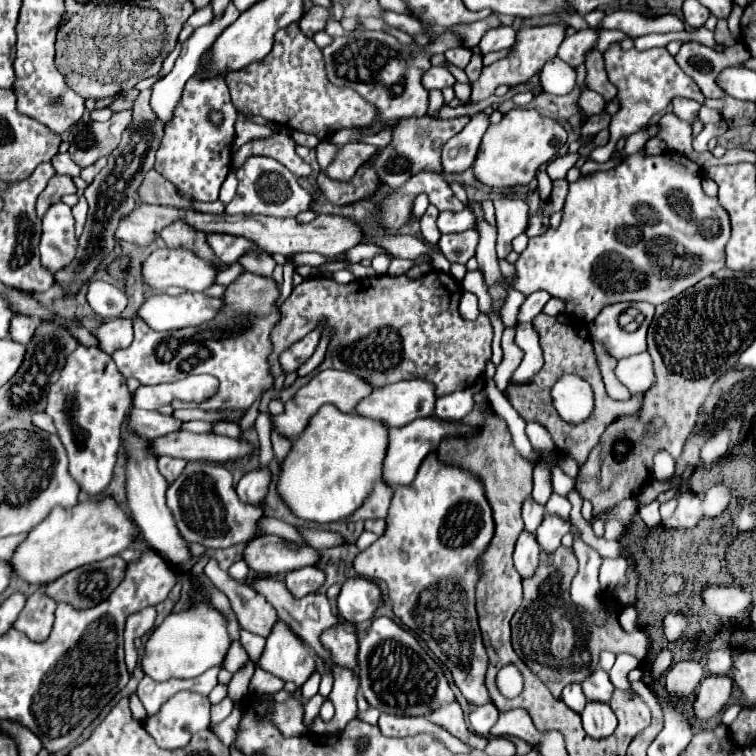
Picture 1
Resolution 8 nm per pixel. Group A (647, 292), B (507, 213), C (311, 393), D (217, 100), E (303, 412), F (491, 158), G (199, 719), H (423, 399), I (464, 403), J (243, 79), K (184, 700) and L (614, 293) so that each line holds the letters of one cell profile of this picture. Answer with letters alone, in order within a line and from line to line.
A L
B
C E
D
F
G K
H
I
J

